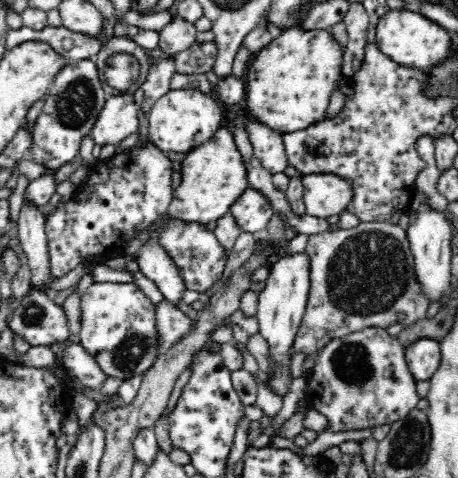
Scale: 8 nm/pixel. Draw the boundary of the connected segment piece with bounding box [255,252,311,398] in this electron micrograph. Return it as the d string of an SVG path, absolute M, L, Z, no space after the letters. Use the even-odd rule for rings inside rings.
M304 252L284 256L278 262L268 266L265 288L259 292L257 316L259 333L268 343L268 363L270 370L265 380L272 393L282 397L289 393L292 377L290 372L291 348L304 316L308 290L310 290L310 259Z

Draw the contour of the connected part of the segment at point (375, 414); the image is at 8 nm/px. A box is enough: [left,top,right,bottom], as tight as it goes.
[303,326,419,432]

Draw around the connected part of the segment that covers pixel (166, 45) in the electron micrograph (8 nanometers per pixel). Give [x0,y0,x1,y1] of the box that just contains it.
[159,17,198,61]

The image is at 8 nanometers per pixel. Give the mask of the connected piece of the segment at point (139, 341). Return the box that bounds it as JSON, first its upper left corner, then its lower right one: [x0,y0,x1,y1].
[78,282,157,380]

